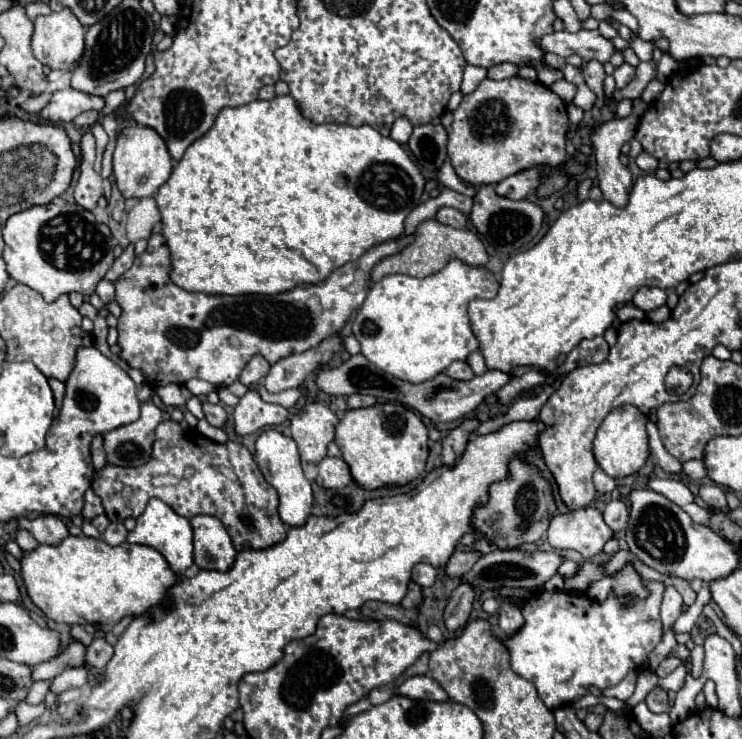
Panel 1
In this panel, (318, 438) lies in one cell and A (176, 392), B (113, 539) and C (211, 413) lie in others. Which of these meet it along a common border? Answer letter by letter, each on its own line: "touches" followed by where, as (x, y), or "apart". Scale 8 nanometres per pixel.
A: apart
B: apart
C: apart

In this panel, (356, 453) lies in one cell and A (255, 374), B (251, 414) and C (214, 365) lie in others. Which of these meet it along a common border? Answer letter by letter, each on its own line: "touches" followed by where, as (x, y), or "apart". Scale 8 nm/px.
A: apart
B: apart
C: apart

